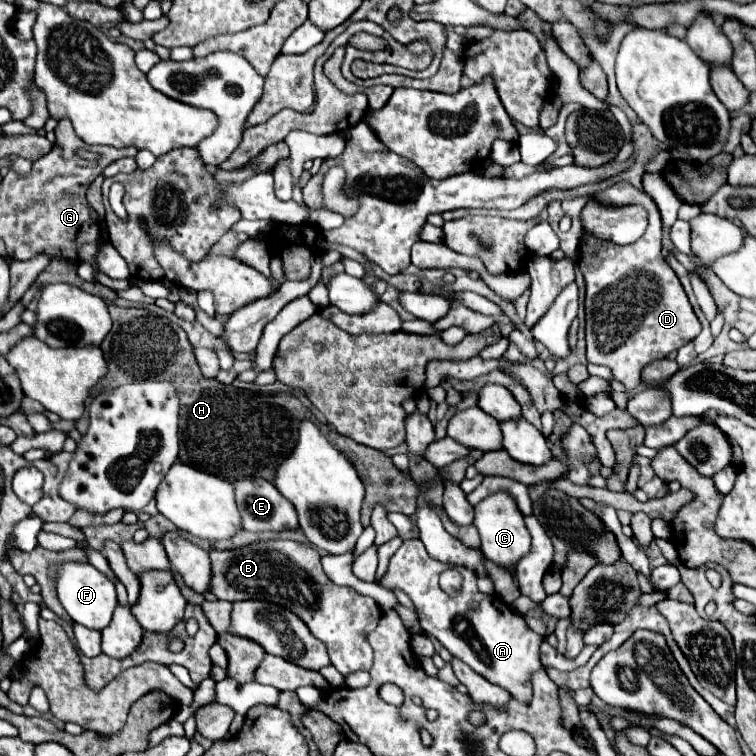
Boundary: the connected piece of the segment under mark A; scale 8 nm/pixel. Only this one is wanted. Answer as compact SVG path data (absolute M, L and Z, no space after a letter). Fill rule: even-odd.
M421 540L403 542L401 548L391 556L389 570L383 578L383 586L389 590L403 590L415 610L421 628L435 636L453 656L471 666L477 674L485 676L489 682L503 686L517 700L531 700L531 672L543 668L539 662L541 636L531 632L517 612L505 604L497 594L483 594L475 584L477 574L465 566L445 564L431 558ZM447 568L455 568L463 576L459 594L449 596L439 586L439 574Z

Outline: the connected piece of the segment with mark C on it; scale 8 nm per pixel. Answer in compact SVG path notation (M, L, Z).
M503 490L489 494L487 498L483 498L481 502L475 504L473 524L479 530L481 550L483 550L485 558L493 560L495 564L503 566L505 570L509 570L511 564L517 564L531 548L531 536L523 524L523 514L519 512L517 502L511 496L507 496L507 492L503 492Z

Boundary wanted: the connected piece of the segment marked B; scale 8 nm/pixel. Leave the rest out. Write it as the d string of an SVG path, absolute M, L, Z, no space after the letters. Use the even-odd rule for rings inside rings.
M269 540L237 550L211 550L209 558L209 592L213 592L217 600L267 600L287 606L303 618L315 638L325 642L331 664L343 676L371 668L373 650L367 642L367 634L377 628L381 608L373 598L363 596L353 588L333 584L325 576L315 548L293 540Z

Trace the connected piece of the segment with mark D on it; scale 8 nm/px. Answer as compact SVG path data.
M617 182L611 188L607 188L605 192L597 194L595 198L601 200L603 204L615 204L615 206L641 204L649 212L647 232L643 234L643 240L637 240L635 244L617 246L613 242L601 242L601 240L595 240L585 234L581 236L581 244L579 244L579 248L581 248L579 268L587 282L587 298L585 298L587 360L591 364L605 364L607 368L611 368L615 380L625 384L627 390L633 390L641 382L641 370L649 362L667 358L673 350L679 350L681 346L691 342L701 332L701 322L695 316L691 302L689 302L679 278L675 276L671 266L661 256L663 222L661 222L661 214L659 214L657 204L653 202L653 198L647 192L637 190L635 186L631 186L627 182Z

